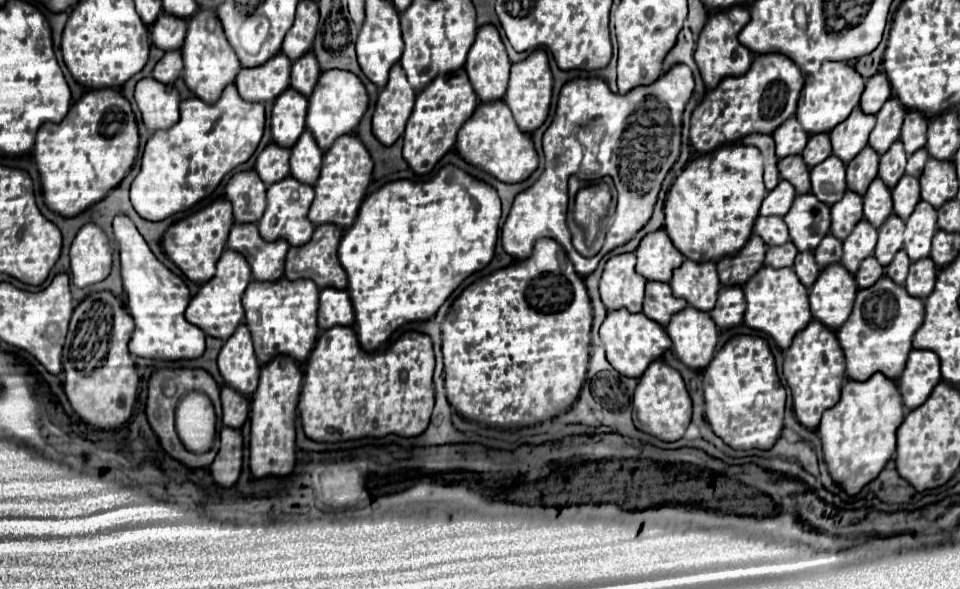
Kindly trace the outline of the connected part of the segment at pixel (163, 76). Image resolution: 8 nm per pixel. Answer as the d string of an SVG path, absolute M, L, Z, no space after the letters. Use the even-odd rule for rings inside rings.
M167 51L163 55L163 59L155 65L153 69L153 77L165 85L175 83L175 79L181 75L183 71L183 59L179 51Z

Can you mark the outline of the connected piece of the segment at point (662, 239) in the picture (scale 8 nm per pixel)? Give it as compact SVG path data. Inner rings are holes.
M659 229L641 239L637 247L637 273L647 281L669 283L673 269L677 269L685 257L675 249L669 235Z

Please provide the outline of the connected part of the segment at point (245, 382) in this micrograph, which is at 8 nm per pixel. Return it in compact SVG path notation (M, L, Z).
M241 323L237 331L227 339L219 353L219 371L229 387L243 395L251 395L259 383L259 361L253 353L251 333Z

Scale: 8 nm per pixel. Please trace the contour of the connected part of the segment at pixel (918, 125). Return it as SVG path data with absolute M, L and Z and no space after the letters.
M907 111L901 141L905 145L905 153L913 155L917 149L925 147L927 143L927 119L919 111Z

